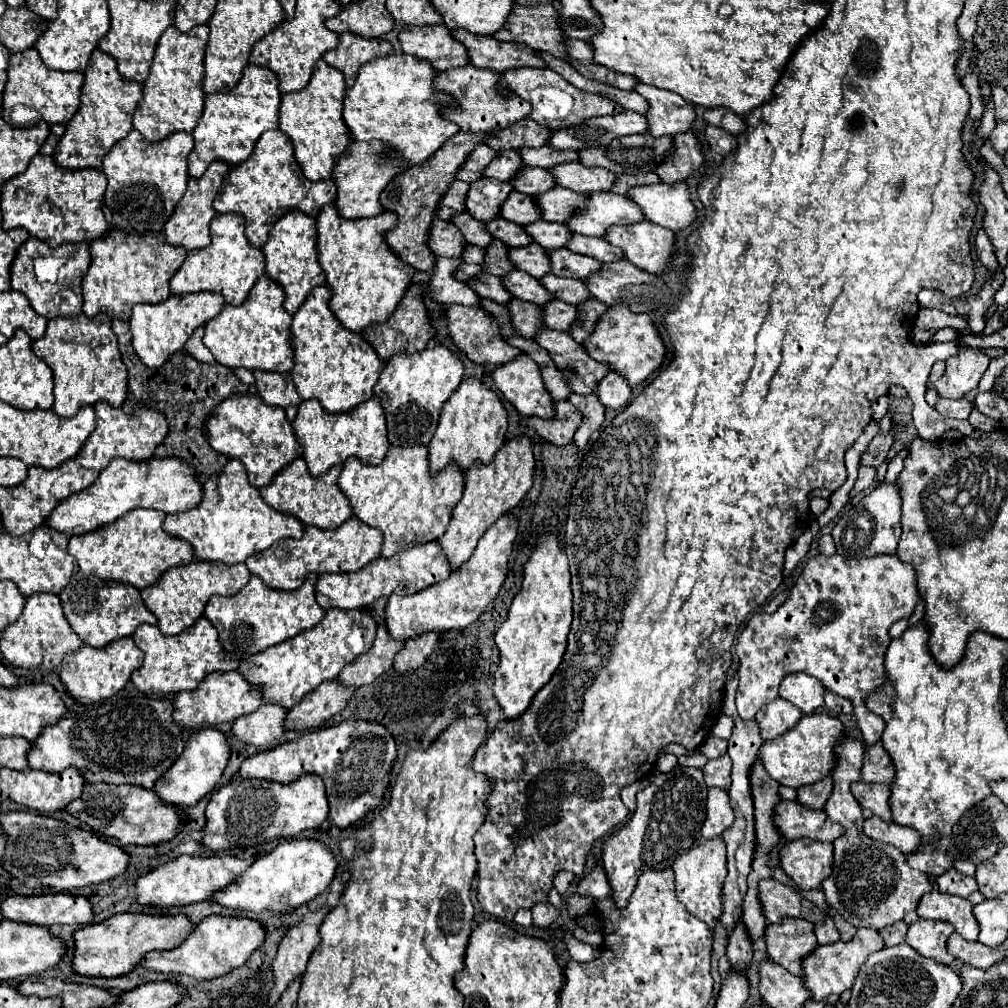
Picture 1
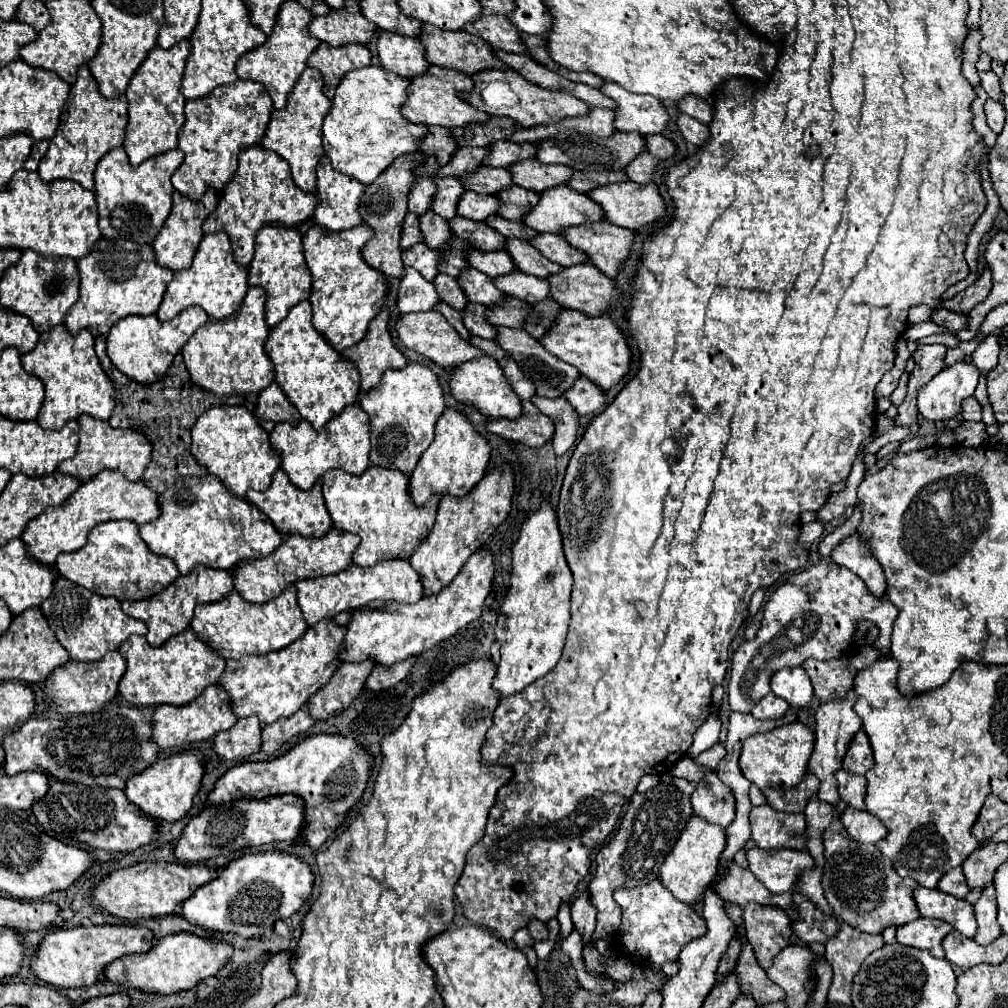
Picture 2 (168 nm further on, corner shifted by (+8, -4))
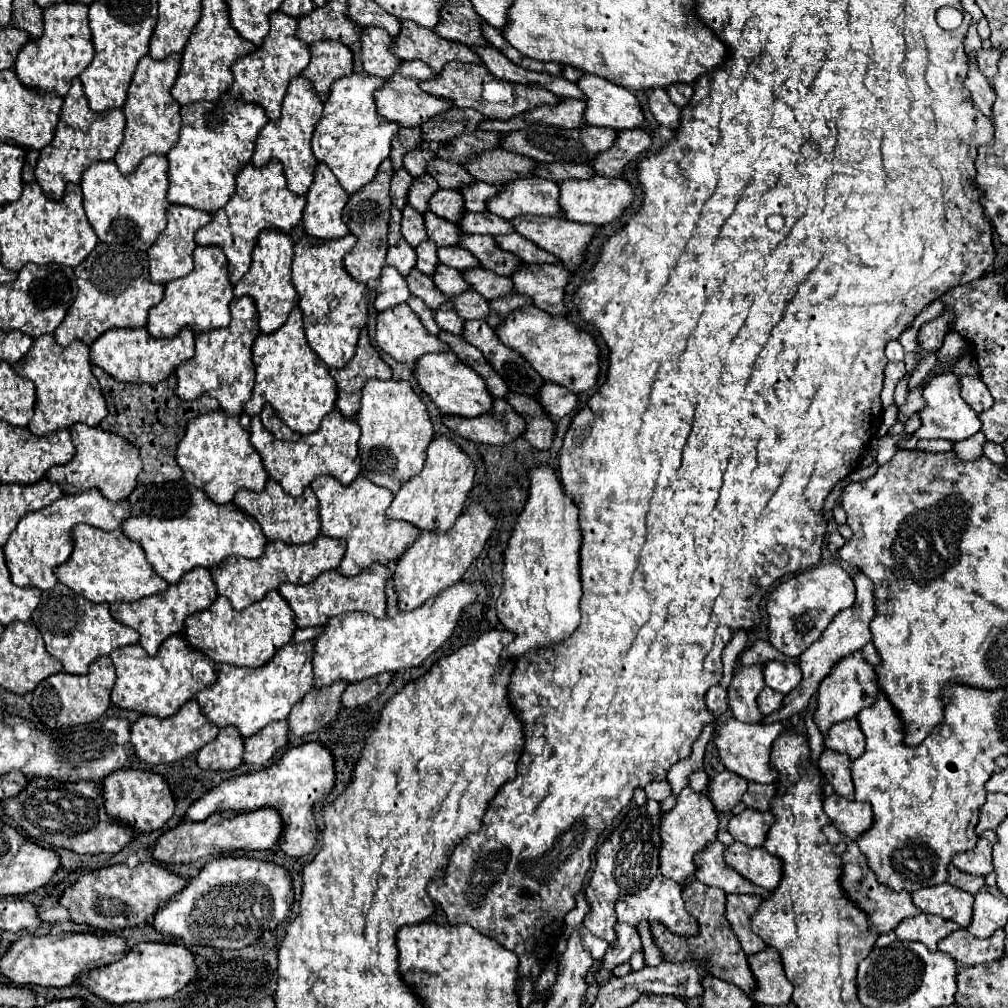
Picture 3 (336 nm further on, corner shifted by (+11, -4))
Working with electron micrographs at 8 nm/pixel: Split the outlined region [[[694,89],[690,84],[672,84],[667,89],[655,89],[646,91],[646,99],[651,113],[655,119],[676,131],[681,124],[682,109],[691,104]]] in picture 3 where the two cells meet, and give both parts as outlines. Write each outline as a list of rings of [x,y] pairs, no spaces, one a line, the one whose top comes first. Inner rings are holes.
[[[682,83],[672,84],[666,91],[670,101],[673,102],[675,106],[685,109],[691,104],[694,93],[692,85]]]
[[[666,89],[649,90],[645,95],[655,119],[669,130],[676,131],[681,124],[682,108],[670,101]]]

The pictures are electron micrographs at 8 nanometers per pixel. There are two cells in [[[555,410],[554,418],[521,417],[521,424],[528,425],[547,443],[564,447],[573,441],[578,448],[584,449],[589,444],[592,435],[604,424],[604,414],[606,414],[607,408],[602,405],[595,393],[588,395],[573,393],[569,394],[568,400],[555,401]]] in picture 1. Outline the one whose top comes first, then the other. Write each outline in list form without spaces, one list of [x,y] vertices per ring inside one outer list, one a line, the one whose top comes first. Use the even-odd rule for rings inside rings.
[[[595,393],[569,394],[568,401],[572,402],[575,408],[581,412],[581,424],[577,427],[573,442],[578,445],[578,448],[584,449],[589,444],[592,435],[604,424],[604,414],[606,414],[607,408],[602,405]]]
[[[568,400],[555,401],[555,410],[554,418],[521,417],[521,424],[528,425],[545,442],[564,447],[573,441],[581,424],[581,412]]]

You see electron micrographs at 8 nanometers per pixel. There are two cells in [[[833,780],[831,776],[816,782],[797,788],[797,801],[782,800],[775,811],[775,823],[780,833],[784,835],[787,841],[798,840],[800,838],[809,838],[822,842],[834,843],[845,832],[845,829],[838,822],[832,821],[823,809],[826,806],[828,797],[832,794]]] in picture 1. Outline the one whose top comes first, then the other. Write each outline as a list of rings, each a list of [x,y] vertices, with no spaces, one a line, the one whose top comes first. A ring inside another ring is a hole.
[[[831,776],[816,782],[816,784],[809,784],[797,788],[798,797],[797,802],[806,806],[808,809],[823,809],[826,806],[828,797],[832,794],[833,780]]]
[[[782,800],[775,811],[775,823],[780,833],[787,841],[809,838],[822,842],[834,843],[845,832],[845,829],[838,822],[832,821],[824,809],[808,809],[800,802]]]

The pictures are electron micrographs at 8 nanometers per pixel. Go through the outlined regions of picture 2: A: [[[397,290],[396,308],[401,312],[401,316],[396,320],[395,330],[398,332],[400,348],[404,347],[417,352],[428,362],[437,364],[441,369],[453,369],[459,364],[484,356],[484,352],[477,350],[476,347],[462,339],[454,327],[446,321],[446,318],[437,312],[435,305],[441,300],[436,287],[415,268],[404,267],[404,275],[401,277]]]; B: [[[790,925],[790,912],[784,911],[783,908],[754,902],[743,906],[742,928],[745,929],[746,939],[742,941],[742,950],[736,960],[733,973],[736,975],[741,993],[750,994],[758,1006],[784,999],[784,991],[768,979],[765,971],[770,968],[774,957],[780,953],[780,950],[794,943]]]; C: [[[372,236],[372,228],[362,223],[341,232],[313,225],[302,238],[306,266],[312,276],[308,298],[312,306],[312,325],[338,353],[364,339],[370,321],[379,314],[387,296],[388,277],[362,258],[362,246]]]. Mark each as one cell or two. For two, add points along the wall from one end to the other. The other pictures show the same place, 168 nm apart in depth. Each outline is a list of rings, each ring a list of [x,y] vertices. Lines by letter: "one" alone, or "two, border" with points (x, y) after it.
A: two, border (434, 309), (417, 311), (401, 314)
B: two, border (746, 938), (752, 948), (755, 960), (764, 971)
C: one

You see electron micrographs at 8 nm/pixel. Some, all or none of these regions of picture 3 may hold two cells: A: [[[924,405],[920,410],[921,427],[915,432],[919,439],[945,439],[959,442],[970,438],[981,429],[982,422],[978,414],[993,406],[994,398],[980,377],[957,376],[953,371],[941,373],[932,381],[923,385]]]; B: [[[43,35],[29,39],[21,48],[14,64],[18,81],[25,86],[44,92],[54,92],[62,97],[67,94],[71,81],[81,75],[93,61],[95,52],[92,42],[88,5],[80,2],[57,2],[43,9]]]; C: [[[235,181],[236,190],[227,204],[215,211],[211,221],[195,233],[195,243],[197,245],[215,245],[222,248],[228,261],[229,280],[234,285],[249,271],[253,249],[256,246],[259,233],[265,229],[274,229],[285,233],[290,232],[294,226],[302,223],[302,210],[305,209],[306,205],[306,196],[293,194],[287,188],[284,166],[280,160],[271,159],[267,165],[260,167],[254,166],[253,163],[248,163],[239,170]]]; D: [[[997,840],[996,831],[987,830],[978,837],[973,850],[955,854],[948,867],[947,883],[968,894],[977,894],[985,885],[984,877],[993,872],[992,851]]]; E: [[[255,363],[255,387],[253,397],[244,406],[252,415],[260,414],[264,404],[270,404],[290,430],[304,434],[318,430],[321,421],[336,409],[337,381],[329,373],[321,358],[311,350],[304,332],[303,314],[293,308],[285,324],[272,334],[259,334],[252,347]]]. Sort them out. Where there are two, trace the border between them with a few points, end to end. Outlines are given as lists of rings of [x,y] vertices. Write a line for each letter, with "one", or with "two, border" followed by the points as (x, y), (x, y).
A: two, border (960, 377), (960, 397), (977, 414)
B: one
C: one
D: two, border (951, 863), (964, 873), (983, 877)
E: one

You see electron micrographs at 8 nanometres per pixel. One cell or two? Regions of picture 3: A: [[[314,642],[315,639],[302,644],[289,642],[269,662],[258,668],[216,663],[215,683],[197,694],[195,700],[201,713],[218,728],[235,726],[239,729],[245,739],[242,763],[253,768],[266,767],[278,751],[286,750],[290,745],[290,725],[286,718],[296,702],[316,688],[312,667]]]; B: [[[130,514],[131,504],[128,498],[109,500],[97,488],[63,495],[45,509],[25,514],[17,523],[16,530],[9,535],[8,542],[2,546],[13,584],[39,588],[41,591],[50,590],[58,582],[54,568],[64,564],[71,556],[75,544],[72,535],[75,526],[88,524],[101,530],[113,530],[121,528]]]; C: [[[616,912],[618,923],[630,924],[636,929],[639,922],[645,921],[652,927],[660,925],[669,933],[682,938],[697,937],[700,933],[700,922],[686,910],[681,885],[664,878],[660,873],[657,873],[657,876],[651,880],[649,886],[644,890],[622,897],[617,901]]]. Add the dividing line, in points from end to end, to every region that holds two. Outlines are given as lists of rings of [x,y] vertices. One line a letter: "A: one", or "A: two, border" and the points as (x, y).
A: two, border (285, 719), (272, 721), (245, 739)
B: one
C: one

